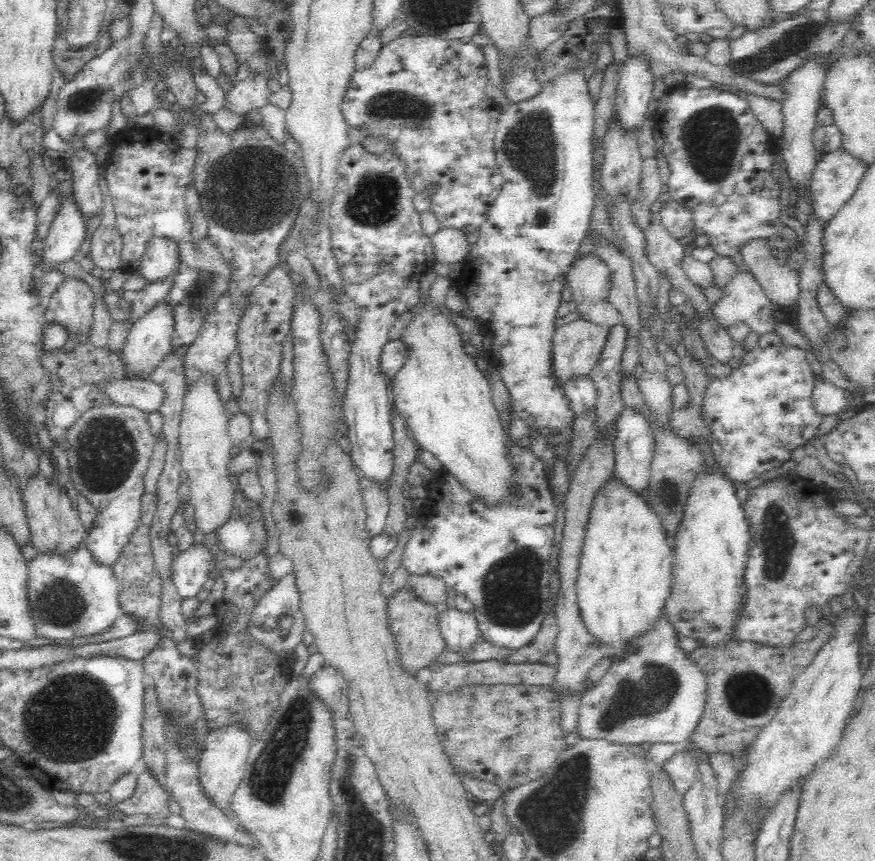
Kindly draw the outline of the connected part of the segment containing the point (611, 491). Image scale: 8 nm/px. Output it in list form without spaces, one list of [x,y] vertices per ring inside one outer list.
[[[612,474],[600,485],[590,507],[577,574],[578,605],[590,634],[610,645],[646,630],[666,606],[671,592],[674,556],[658,515],[653,514],[646,501],[634,487]]]

